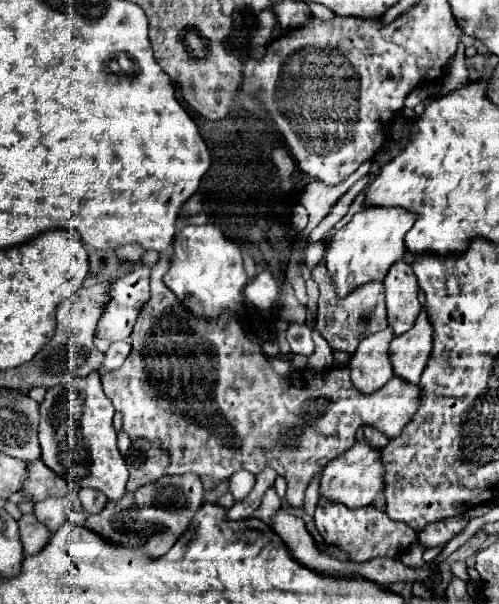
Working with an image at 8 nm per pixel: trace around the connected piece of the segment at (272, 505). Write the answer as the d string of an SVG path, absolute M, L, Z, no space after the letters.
M269 487L267 493L265 493L265 497L263 497L263 503L261 503L259 511L255 513L255 517L259 517L259 519L263 519L265 523L269 523L269 517L271 517L279 507L281 507L281 497L277 495L275 487Z

